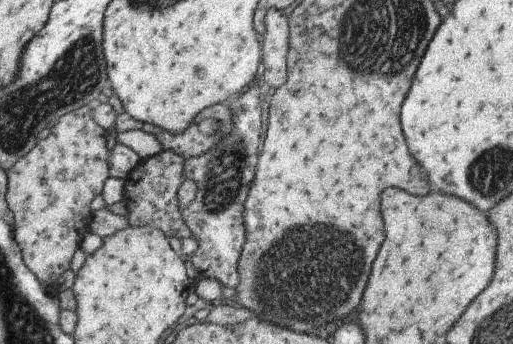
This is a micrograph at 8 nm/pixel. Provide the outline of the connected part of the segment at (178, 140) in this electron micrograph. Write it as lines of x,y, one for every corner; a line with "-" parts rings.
227,103
204,109
183,133
171,133
153,124
143,124
142,129
157,137
165,151
199,157
233,131
233,111

